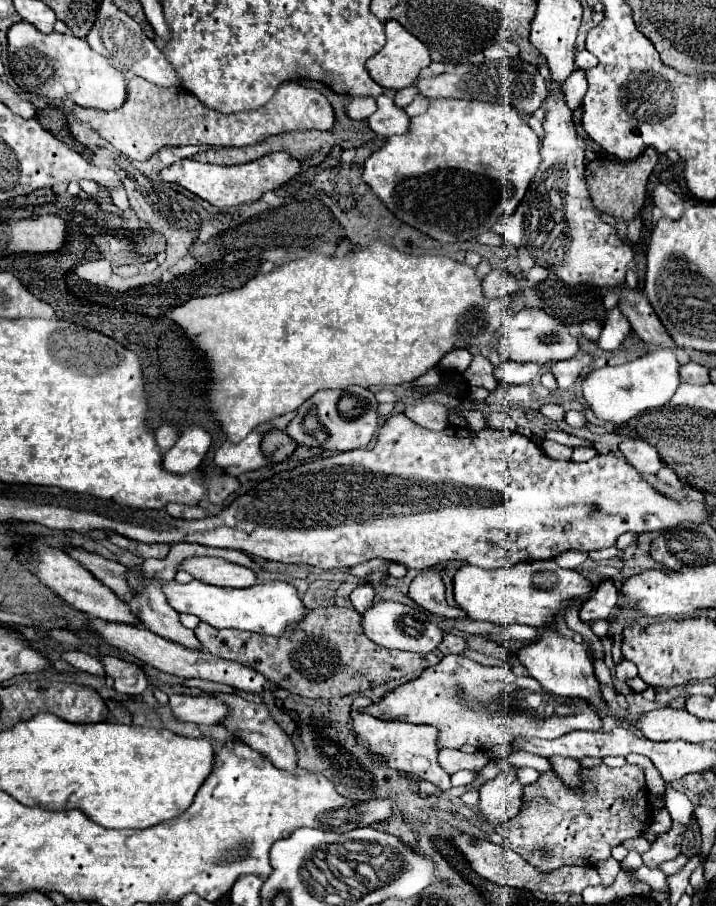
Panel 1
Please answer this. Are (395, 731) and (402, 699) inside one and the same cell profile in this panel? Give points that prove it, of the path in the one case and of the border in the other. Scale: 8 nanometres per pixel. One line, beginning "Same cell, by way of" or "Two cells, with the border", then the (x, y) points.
Two cells, with the border (373, 703), (366, 706), (362, 712), (385, 721), (435, 726), (439, 732), (436, 740), (436, 746), (439, 749)

